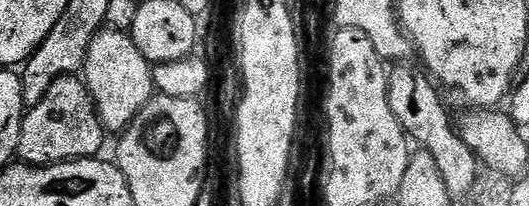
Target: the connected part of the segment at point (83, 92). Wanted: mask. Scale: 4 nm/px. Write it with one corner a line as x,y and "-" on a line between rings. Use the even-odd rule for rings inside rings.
64,75
43,93
43,101
32,104
25,112
19,133
16,158
31,167
47,167
50,163
70,163
72,159
100,156
107,132
97,115
91,93
84,78

